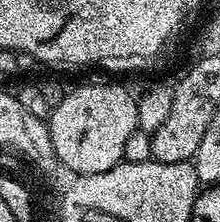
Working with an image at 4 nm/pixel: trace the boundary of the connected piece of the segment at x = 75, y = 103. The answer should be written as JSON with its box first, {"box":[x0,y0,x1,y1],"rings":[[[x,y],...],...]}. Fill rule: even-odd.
{"box":[49,85,138,174],"rings":[[[79,85],[76,89],[68,88],[64,98],[57,108],[50,110],[49,126],[52,135],[55,161],[63,163],[72,174],[101,174],[111,170],[124,160],[123,152],[129,135],[132,135],[138,125],[138,100],[136,94],[131,94],[123,85]]]}

